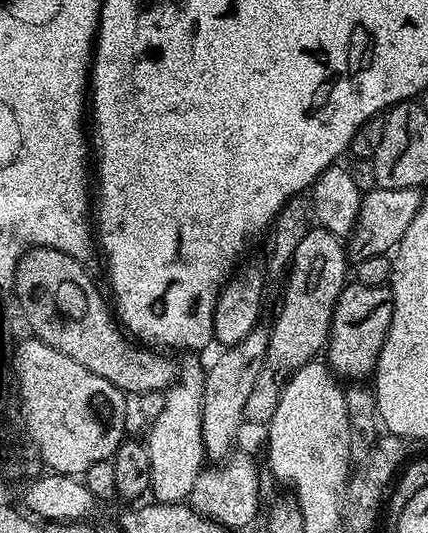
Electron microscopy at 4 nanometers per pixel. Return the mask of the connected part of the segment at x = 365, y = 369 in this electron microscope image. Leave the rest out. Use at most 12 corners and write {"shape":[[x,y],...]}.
{"shape":[[347,282],[336,301],[330,370],[373,376],[394,292]]}

